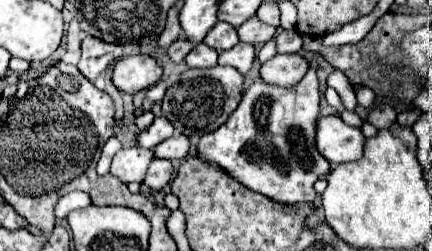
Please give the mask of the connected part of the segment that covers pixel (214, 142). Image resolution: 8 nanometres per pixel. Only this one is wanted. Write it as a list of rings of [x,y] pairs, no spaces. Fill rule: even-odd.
[[[312,66],[303,77],[303,81],[291,89],[263,85],[261,79],[255,79],[255,83],[249,89],[245,89],[239,107],[229,115],[229,119],[213,133],[200,137],[197,147],[198,157],[221,165],[223,169],[231,171],[235,179],[243,179],[245,187],[257,193],[263,193],[269,199],[275,199],[287,205],[311,203],[317,195],[313,189],[315,181],[323,179],[331,169],[329,161],[317,151],[317,145],[315,145],[315,131],[317,131],[317,121],[319,121],[319,99],[319,81],[316,69]],[[281,157],[287,157],[287,171],[283,169]]]

